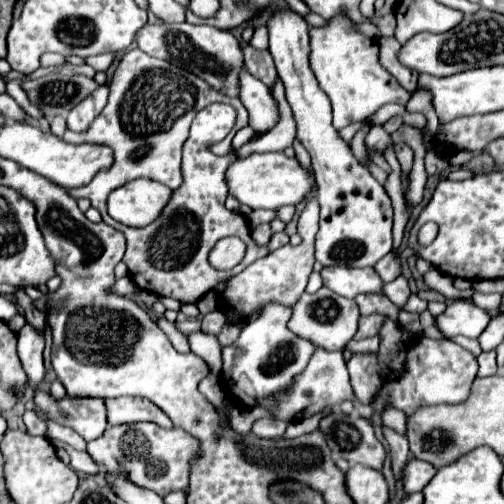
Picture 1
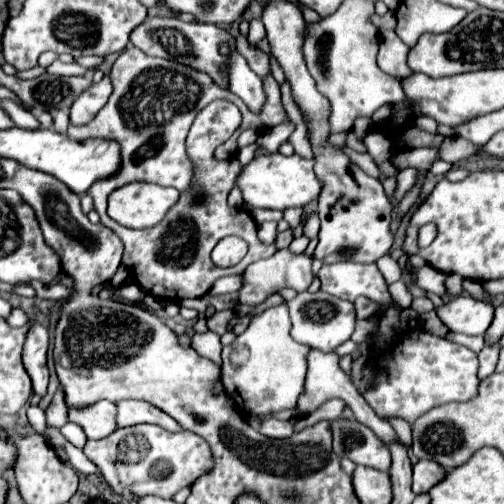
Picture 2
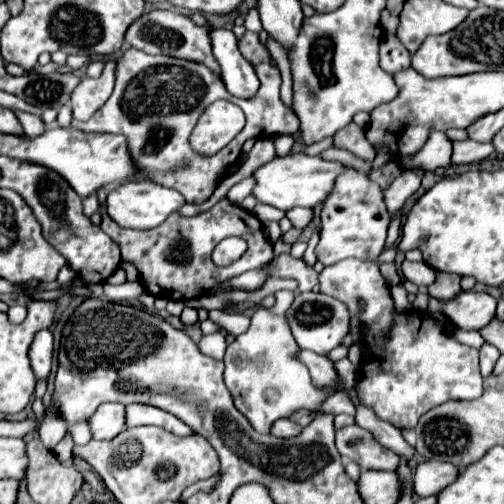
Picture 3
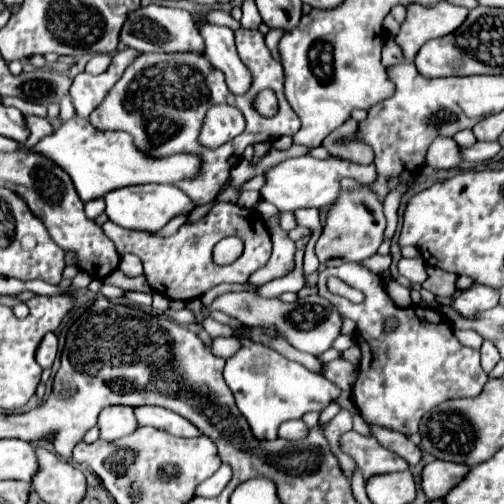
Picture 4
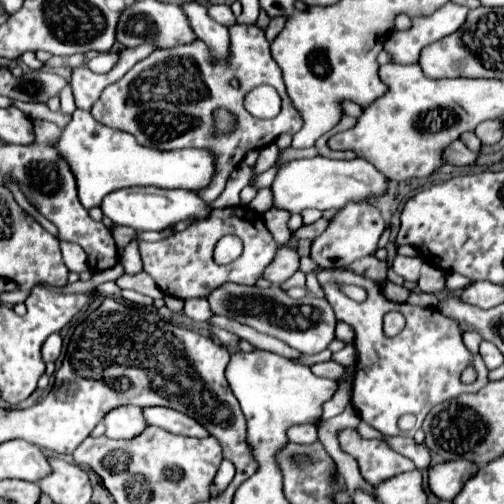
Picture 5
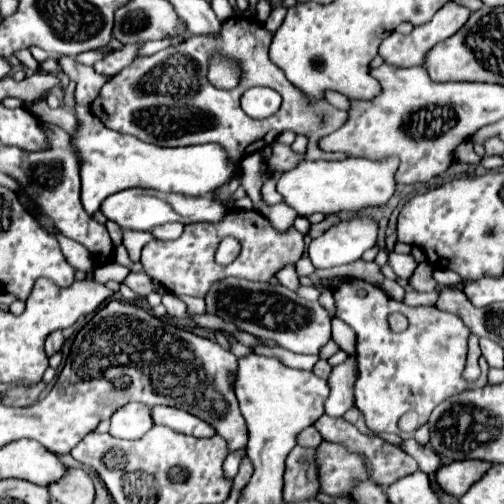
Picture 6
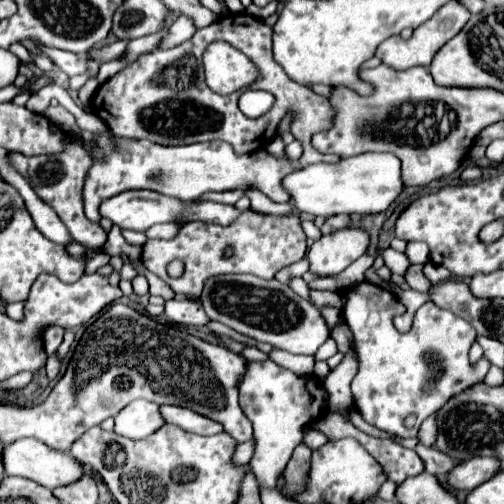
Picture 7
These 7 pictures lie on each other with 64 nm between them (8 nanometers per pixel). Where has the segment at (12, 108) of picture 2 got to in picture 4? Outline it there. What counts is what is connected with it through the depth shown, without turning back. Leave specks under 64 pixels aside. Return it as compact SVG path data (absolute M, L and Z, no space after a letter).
M26 116L26 126L28 126L28 130L30 130L30 136L28 136L28 140L26 140L26 146L28 146L28 148L34 146L40 138L44 138L44 136L48 136L48 134L52 132L52 126L50 126L48 120L44 120L44 118Z

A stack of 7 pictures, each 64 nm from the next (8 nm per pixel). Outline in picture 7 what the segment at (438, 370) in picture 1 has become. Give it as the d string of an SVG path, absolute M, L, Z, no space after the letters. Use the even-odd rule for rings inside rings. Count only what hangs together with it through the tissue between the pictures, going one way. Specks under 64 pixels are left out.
M360 282L346 290L344 298L342 318L354 334L354 352L358 358L352 396L356 410L368 424L402 438L414 438L422 420L444 406L448 398L484 382L490 362L482 358L474 368L470 366L468 350L476 338L476 330L460 316L426 302L414 314L410 332L400 334L392 318L406 312L406 308L388 290ZM408 414L418 416L418 424L412 430L402 424Z

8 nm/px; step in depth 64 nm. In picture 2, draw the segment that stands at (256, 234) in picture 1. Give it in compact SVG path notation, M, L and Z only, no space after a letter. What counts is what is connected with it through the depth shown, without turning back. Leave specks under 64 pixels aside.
M264 222L258 226L258 236L264 244L272 244L274 238L276 238L276 222Z

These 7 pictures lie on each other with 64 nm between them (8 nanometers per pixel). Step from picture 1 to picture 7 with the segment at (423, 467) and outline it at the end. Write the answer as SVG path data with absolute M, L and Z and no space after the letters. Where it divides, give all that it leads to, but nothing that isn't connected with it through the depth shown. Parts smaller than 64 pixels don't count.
M472 458L468 462L456 464L448 472L446 480L454 490L470 492L472 488L480 486L490 476L494 476L494 472L498 472L498 466L500 466L500 462L496 458Z

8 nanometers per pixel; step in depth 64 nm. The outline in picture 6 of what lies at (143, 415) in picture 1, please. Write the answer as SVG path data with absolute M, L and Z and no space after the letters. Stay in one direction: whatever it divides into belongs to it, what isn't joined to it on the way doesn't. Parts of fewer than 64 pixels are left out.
M154 406L152 408L152 420L154 424L162 424L168 426L180 434L190 434L196 438L208 438L214 436L214 428L208 426L204 420L178 410L178 408L170 408L170 406Z

